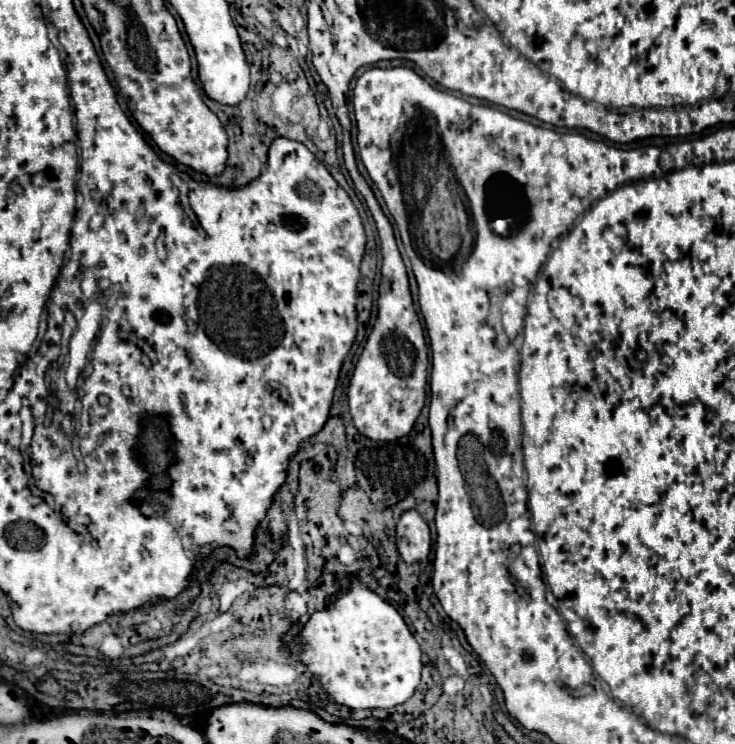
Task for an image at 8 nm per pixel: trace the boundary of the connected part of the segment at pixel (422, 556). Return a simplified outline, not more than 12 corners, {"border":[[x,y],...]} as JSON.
{"border":[[418,511],[402,513],[395,529],[408,565],[428,559],[430,529]]}

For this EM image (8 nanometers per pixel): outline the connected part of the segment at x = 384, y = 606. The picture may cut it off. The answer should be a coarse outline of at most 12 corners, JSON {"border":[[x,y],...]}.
{"border":[[350,577],[296,643],[336,703],[390,709],[420,683],[420,647]]}

